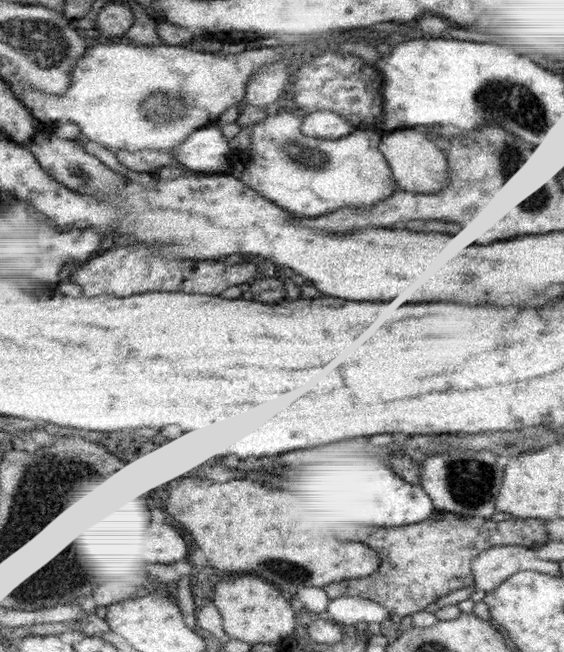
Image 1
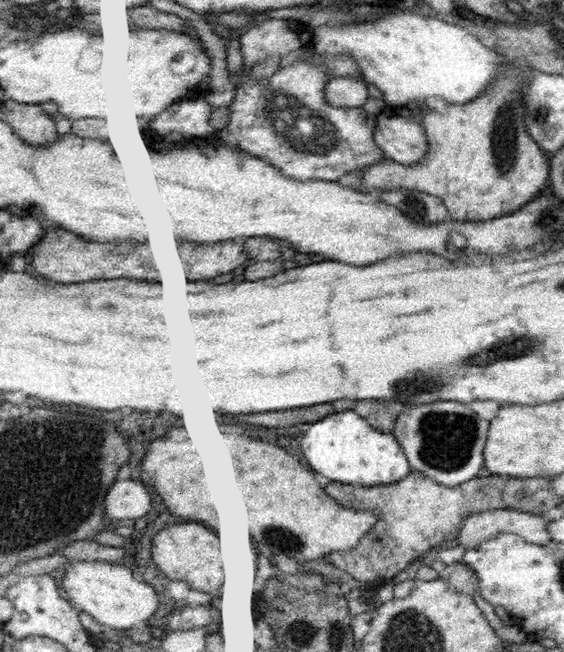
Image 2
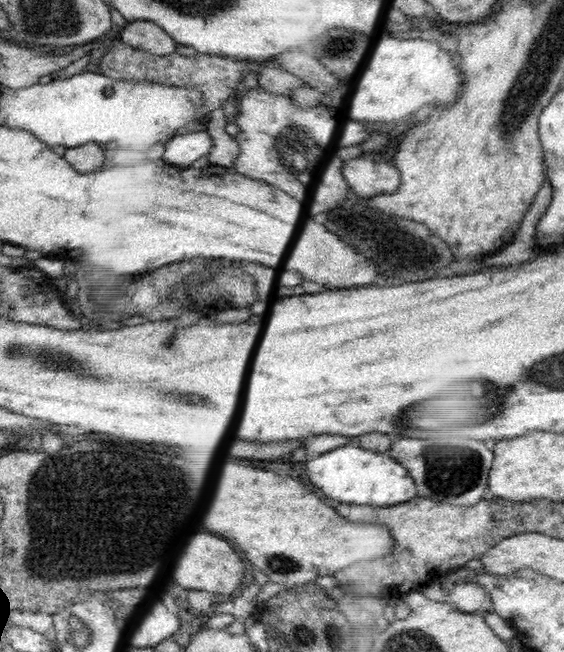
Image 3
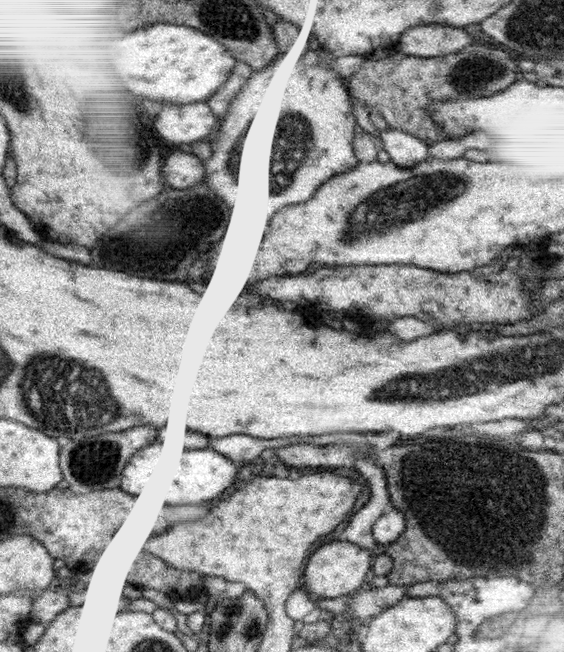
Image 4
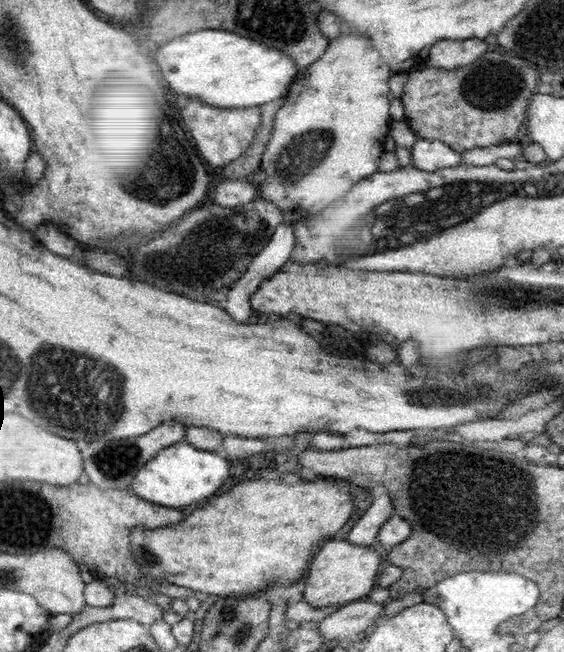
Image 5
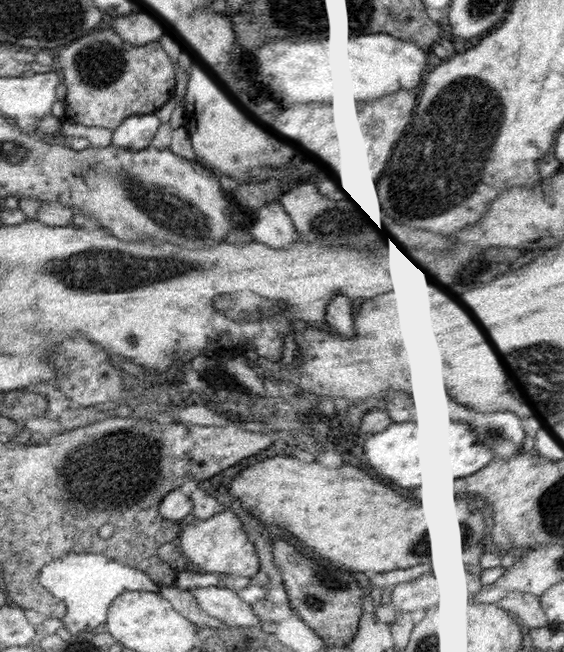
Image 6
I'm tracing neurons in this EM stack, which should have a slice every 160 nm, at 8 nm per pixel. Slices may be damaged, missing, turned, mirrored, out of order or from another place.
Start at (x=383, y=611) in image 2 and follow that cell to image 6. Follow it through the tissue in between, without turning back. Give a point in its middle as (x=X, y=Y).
(x=475, y=645)

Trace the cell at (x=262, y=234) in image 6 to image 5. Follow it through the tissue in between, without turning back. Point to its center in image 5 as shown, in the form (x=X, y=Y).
(x=269, y=260)

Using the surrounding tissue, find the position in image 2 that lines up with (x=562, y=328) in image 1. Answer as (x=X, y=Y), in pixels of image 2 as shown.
(x=538, y=301)

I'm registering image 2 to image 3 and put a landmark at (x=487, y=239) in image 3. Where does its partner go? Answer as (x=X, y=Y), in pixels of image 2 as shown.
(x=483, y=214)

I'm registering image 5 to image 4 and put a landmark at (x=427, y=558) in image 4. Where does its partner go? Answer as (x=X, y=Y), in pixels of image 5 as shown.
(x=434, y=565)

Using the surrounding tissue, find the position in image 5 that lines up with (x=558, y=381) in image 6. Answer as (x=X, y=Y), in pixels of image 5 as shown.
(x=38, y=381)

